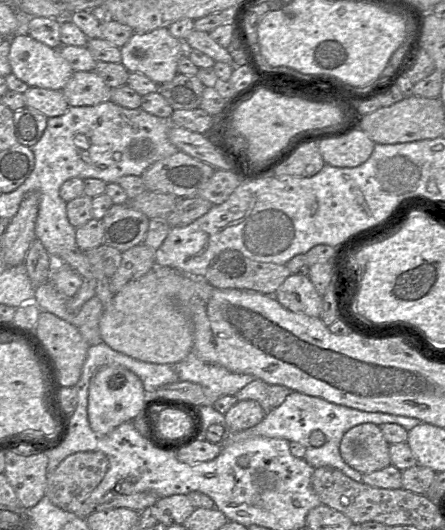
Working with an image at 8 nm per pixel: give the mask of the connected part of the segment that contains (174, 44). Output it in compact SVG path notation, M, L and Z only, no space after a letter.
M167 27L134 32L120 48L121 63L130 72L147 76L157 84L171 81L177 74L185 42L174 37Z

